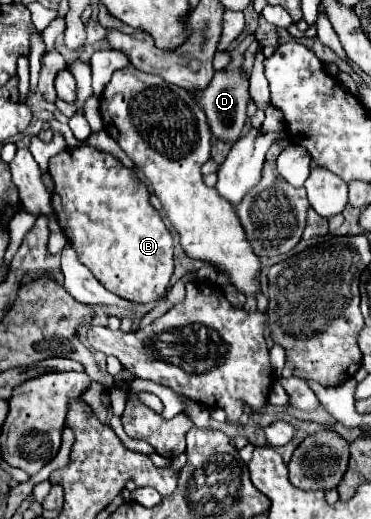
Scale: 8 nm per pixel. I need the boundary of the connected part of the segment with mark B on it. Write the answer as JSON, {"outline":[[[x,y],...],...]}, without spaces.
{"outline":[[[90,145],[60,151],[50,159],[48,171],[54,181],[52,207],[56,219],[72,241],[80,263],[122,299],[134,303],[158,301],[174,271],[172,235],[160,213],[152,209],[144,181],[110,153]]]}

